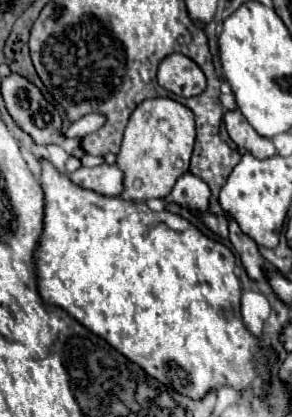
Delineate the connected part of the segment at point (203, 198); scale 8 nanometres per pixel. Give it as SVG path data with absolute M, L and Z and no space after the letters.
M185 173L177 179L173 191L165 198L165 202L166 204L177 203L181 207L197 209L199 213L207 213L209 199L211 199L211 191L207 183L191 173Z

